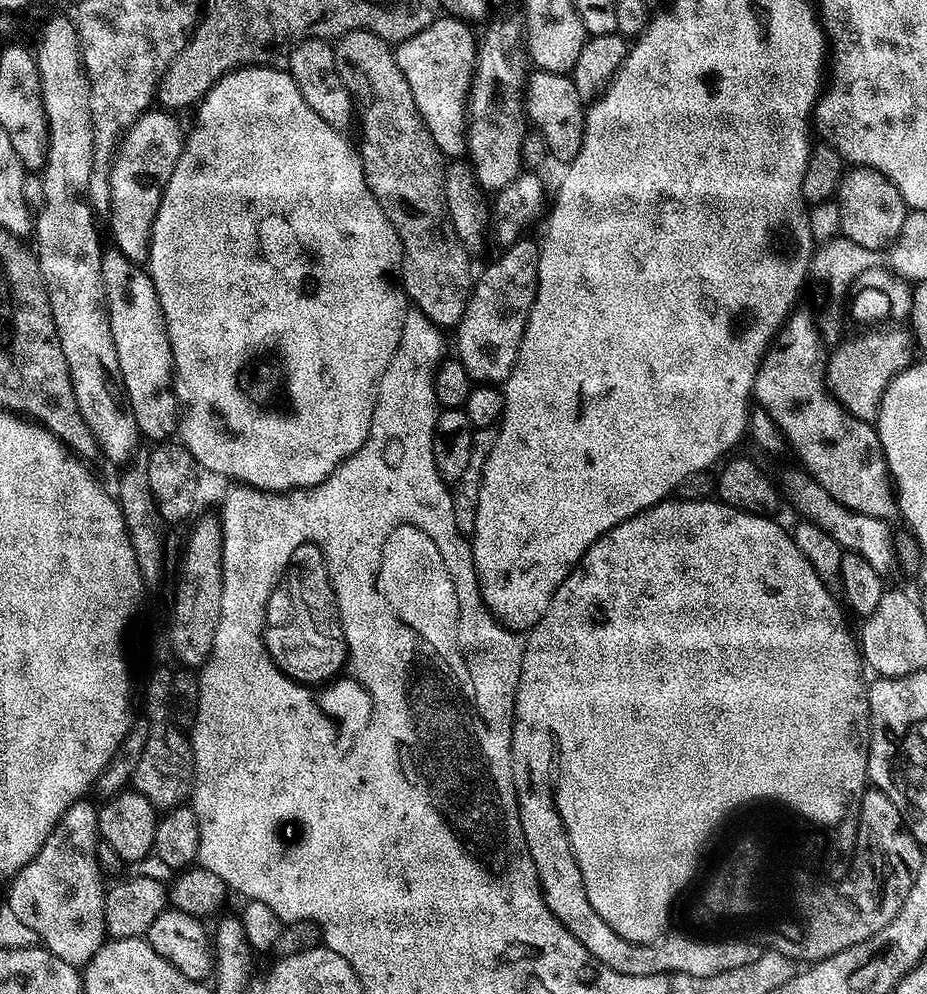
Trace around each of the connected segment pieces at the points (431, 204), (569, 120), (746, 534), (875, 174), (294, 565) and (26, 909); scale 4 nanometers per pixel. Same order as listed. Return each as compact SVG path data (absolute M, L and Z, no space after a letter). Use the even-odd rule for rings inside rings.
M347 32L335 41L334 51L338 74L352 95L352 110L358 128L360 124L358 151L364 167L364 181L366 186L370 186L378 206L382 206L404 247L404 258L398 273L404 295L414 305L415 311L431 318L437 328L455 329L466 310L466 302L474 283L474 272L472 276L468 249L458 234L454 234L454 226L448 221L444 193L446 157L434 142L430 130L426 130L418 114L418 106L414 104L414 94L410 94L410 82L406 82L402 70L398 70L395 51L387 40L378 38L373 32Z
M532 70L532 73L526 76L522 101L531 127L539 132L546 142L551 159L561 162L573 160L582 146L586 108L576 93L571 75L559 76L553 72Z
M716 498L660 500L654 506L618 522L618 526L614 526L606 534L599 536L590 546L590 550L586 550L586 554L578 561L575 568L568 573L562 586L558 586L546 614L527 633L522 654L522 666L518 674L516 701L512 711L512 751L516 754L552 752L548 756L548 764L552 769L544 772L542 765L532 764L529 766L528 772L516 770L512 773L518 814L522 822L522 834L526 834L526 846L530 850L530 858L534 858L536 874L540 879L540 891L543 893L546 906L554 914L554 918L558 918L558 922L562 922L562 926L566 926L566 930L570 930L570 934L574 934L574 938L578 938L578 942L582 942L582 946L586 946L586 950L590 950L590 954L594 958L598 958L598 962L610 966L610 970L618 970L622 974L631 976L658 976L661 973L683 972L685 941L678 939L656 943L656 932L660 932L660 924L664 924L664 908L668 908L668 900L672 897L672 892L676 892L676 888L680 888L680 884L684 884L684 880L686 880L686 892L682 896L684 904L680 906L682 918L678 918L678 926L685 933L696 932L699 928L706 927L711 920L718 919L719 916L736 918L736 908L752 908L752 904L756 904L756 871L754 868L758 866L758 852L762 849L762 800L759 800L759 796L761 798L777 796L794 802L799 812L834 818L835 815L844 813L844 800L848 797L848 789L865 783L868 758L868 689L866 679L864 680L865 669L862 667L860 649L853 633L852 636L848 633L848 624L844 621L845 609L837 597L837 601L832 597L833 589L827 588L822 582L822 578L818 578L814 566L810 566L810 562L802 554L802 550L798 550L798 546L792 540L789 529L787 527L784 529L782 525L775 524L774 521L775 519L766 516L755 516L749 512L732 508L728 504L721 504ZM628 940L646 940L648 944L631 944Z
M859 166L849 167L840 177L834 201L841 214L840 232L843 239L873 250L879 250L880 247L883 249L885 245L895 240L902 222L910 211L908 205L904 203L902 194L898 194L898 186L894 186L890 178L886 178L873 168Z
M316 544L298 546L285 564L281 565L280 572L276 572L276 580L272 580L268 596L264 596L264 612L260 612L260 648L264 648L268 664L272 664L272 668L276 668L284 680L289 680L292 688L300 688L303 684L323 685L345 667L348 643L340 625L340 611L336 605L336 595L332 592L332 581L328 579L324 551Z
M83 799L68 808L42 850L9 881L6 906L34 931L49 952L82 968L106 942L104 875L97 862L97 807Z

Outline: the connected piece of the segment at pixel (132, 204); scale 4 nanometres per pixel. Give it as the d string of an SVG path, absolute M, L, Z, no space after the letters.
M149 110L139 117L121 136L112 157L112 169L108 175L111 196L108 208L112 212L112 241L130 262L147 265L152 245L152 227L162 202L162 194L174 174L174 166L184 149L185 133L168 110Z

